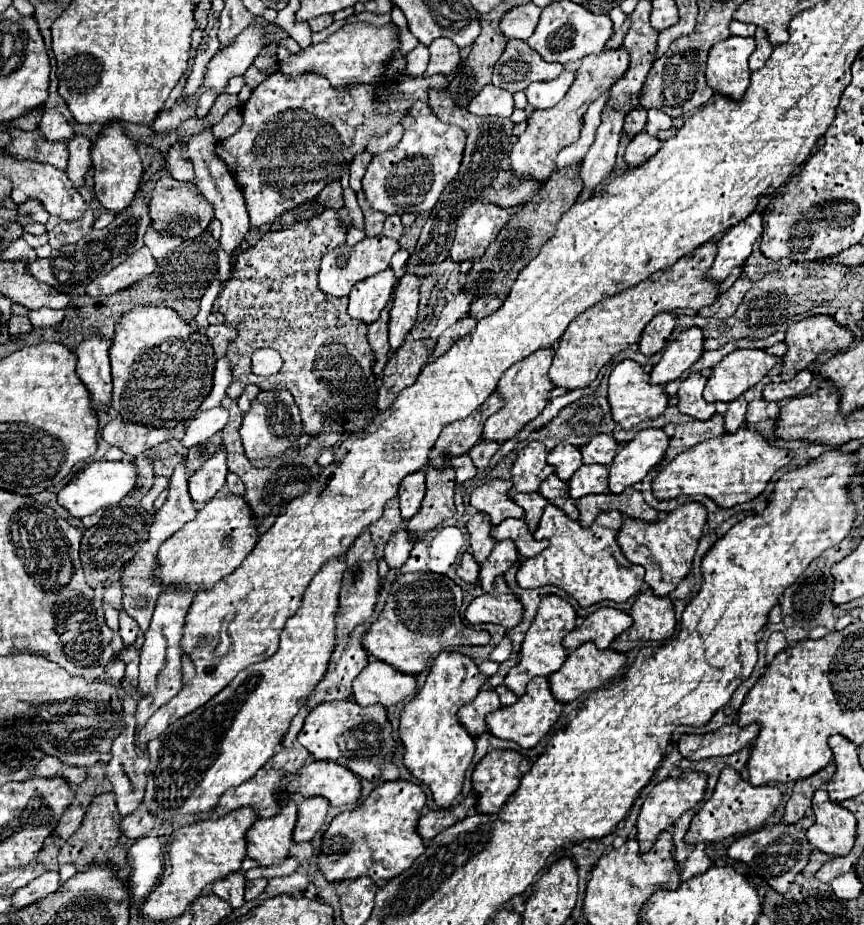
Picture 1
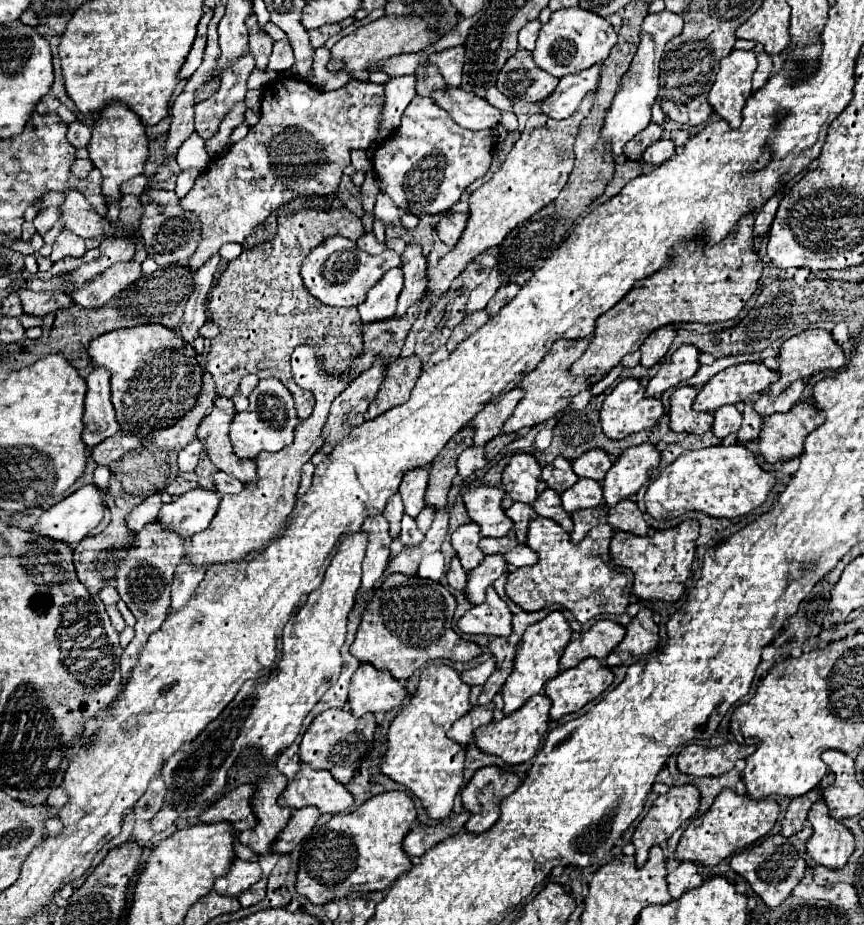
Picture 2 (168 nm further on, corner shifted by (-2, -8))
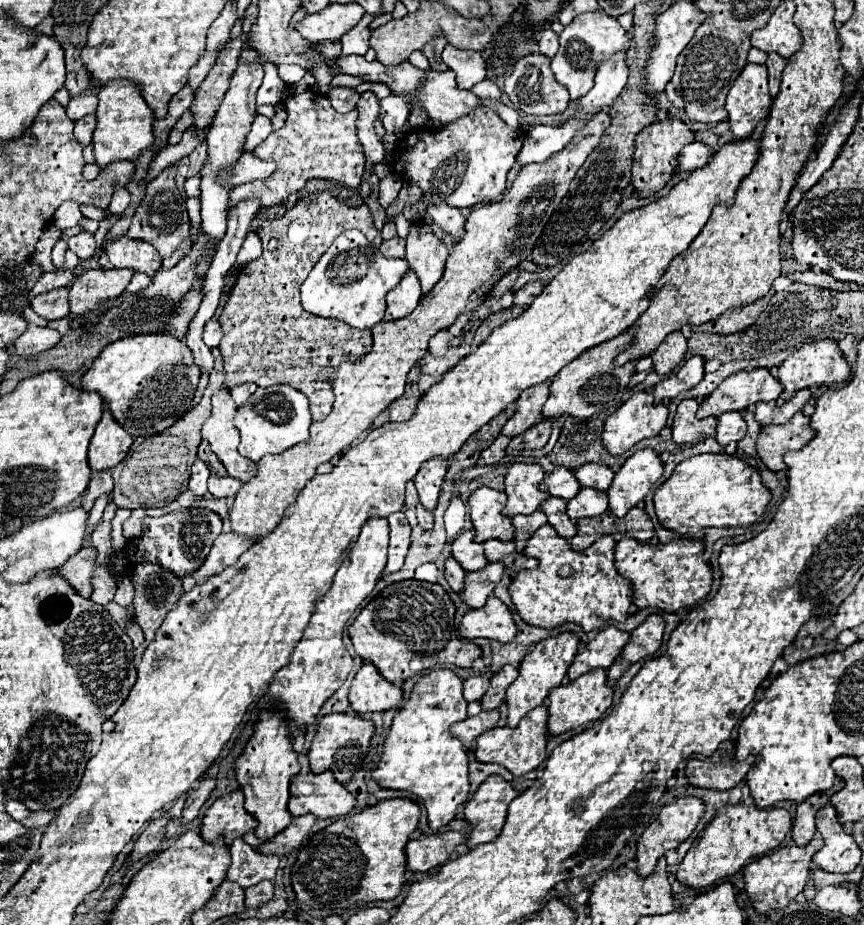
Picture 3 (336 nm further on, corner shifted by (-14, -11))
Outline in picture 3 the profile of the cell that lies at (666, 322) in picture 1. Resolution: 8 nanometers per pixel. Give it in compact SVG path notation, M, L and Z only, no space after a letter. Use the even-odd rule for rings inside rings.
M680 331L670 333L660 347L650 355L654 361L654 371L658 375L666 375L670 373L682 359L686 353L686 337Z

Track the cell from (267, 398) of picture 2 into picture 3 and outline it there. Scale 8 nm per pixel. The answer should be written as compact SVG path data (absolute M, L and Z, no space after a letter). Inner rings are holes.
M272 385L266 389L258 387L252 393L250 401L238 409L234 423L240 431L240 455L258 463L266 453L282 453L306 441L308 429L312 425L312 415L306 395L302 395L290 385Z

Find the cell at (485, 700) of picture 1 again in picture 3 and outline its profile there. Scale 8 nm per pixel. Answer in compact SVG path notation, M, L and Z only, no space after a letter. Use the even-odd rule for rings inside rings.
M498 709L482 711L482 713L476 715L476 717L468 717L468 719L460 721L460 723L454 723L454 725L450 727L450 733L452 733L456 739L460 739L466 747L472 747L474 741L476 741L484 731L496 727L498 719L500 719Z

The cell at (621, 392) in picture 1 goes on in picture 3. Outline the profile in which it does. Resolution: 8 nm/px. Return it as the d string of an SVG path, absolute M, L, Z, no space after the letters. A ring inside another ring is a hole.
M638 391L620 405L604 423L604 447L612 455L626 453L634 443L654 437L668 419L668 407L654 403L652 393Z

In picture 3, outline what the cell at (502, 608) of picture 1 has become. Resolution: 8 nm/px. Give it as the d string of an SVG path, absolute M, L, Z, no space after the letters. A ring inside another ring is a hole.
M494 595L488 597L482 609L468 611L460 621L460 635L466 639L484 637L500 643L510 643L518 633L518 625L514 623L512 611Z

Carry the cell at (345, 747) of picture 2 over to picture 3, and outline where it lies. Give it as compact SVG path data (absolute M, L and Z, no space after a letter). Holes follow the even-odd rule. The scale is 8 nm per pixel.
M350 713L324 715L322 721L318 723L316 737L314 737L312 747L308 751L310 769L314 773L332 771L340 783L348 783L354 777L354 773L360 769L360 765L370 749L372 735L374 735L374 721L372 719L364 719L360 715L350 715Z

